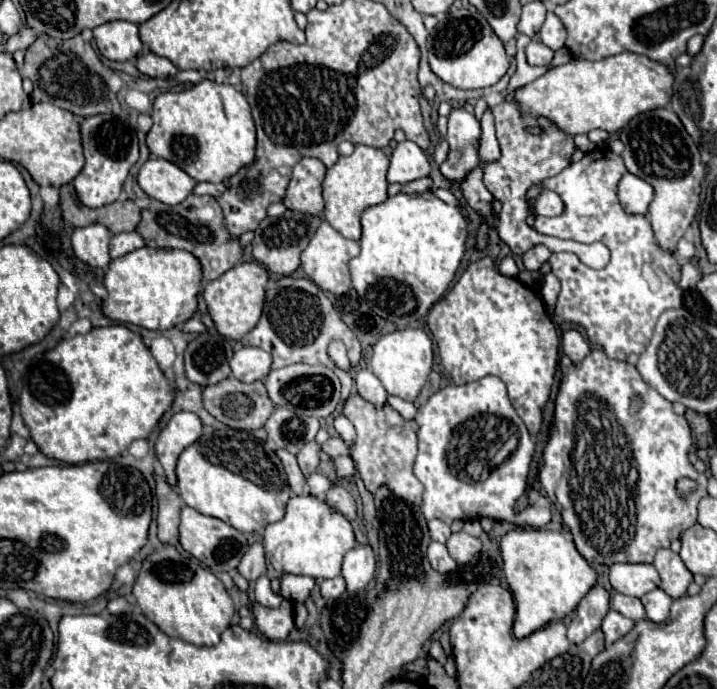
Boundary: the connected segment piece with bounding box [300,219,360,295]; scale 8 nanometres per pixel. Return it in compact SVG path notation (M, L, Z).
M322 219L320 227L316 229L312 241L308 243L308 247L302 251L300 259L302 259L302 269L304 273L324 291L332 291L334 295L342 295L350 289L350 273L348 273L348 261L352 257L356 257L360 253L358 241L350 241L344 239L334 227L328 225L328 221Z

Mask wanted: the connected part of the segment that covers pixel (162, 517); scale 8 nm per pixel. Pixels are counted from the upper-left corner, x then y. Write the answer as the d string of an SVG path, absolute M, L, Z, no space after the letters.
M156 469L156 499L158 499L158 539L162 543L174 543L178 537L178 519L182 509L182 499L178 491L166 481L164 473Z

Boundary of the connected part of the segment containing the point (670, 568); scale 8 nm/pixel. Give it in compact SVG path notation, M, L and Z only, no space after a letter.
M658 549L654 557L654 567L662 579L662 589L672 597L678 599L686 595L686 589L692 581L692 573L684 567L678 553L670 549Z

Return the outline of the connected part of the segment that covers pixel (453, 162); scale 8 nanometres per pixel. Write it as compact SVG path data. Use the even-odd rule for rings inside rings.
M454 107L448 115L448 133L450 155L440 165L440 171L446 179L462 181L464 175L478 165L478 139L480 123L464 107Z

